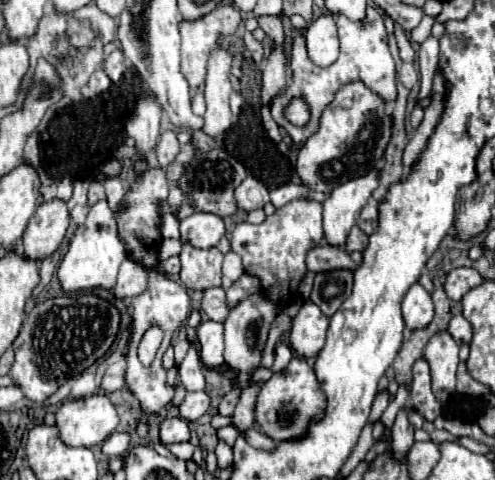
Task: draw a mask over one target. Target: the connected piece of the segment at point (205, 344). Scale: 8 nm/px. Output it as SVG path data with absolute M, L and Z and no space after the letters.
M203 321L197 327L197 337L201 345L201 361L209 369L223 367L223 335L221 323Z

